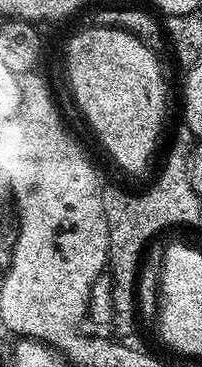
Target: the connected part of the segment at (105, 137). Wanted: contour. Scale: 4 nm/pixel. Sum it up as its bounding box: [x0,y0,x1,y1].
[67,26,167,171]

